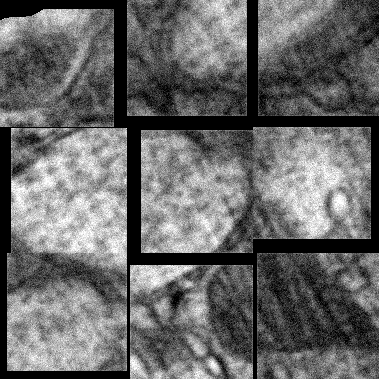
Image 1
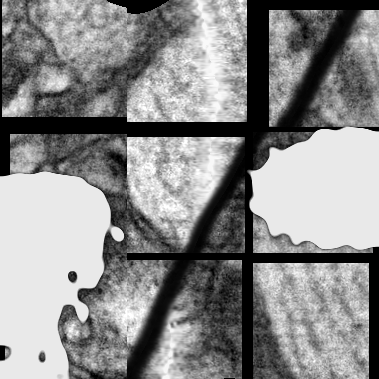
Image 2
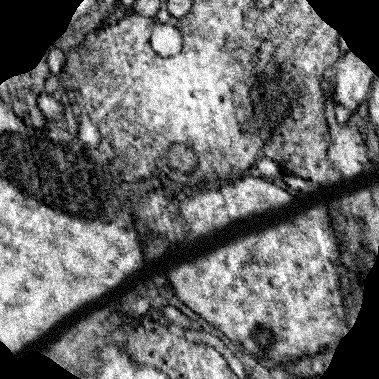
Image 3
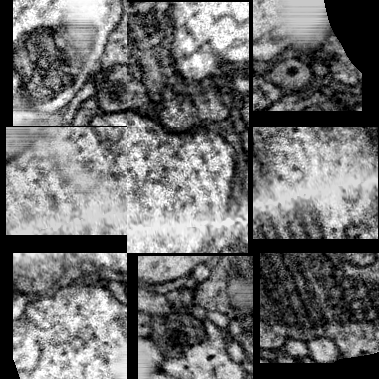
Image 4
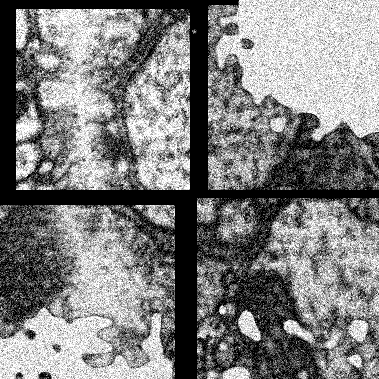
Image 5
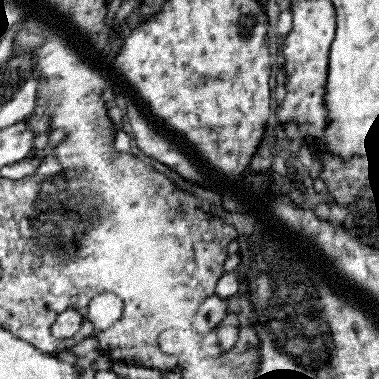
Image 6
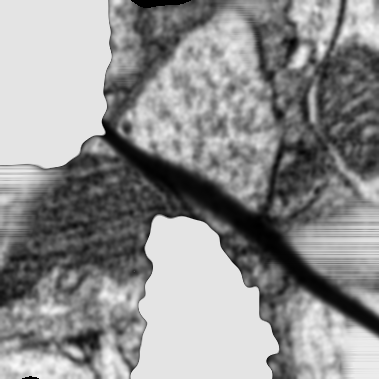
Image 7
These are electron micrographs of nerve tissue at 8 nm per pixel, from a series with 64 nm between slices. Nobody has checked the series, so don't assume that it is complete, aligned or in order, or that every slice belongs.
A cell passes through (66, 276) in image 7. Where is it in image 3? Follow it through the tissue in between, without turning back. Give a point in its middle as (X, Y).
(179, 1)

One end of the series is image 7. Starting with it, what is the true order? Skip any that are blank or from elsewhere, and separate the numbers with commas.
7, 4, 1, 2, 5, 6, 3

